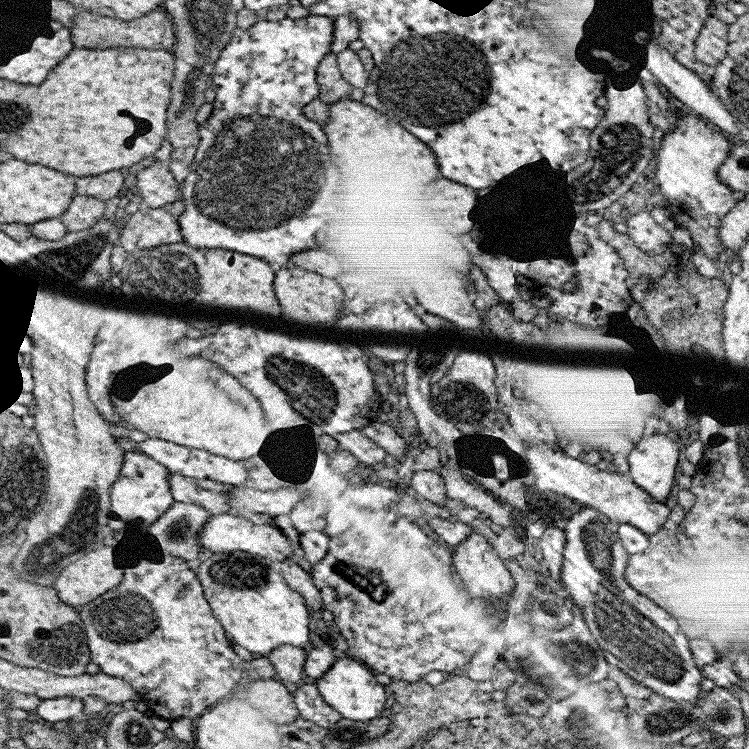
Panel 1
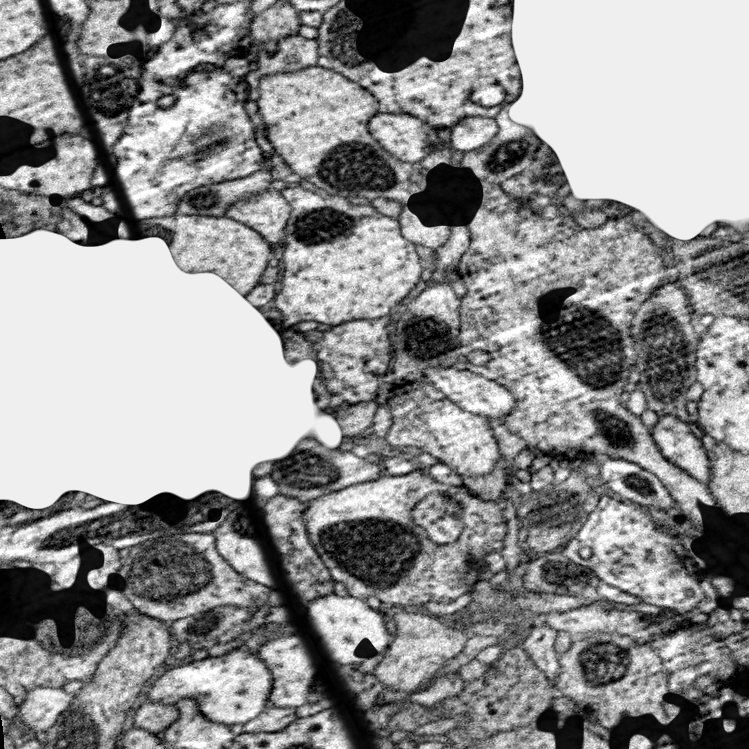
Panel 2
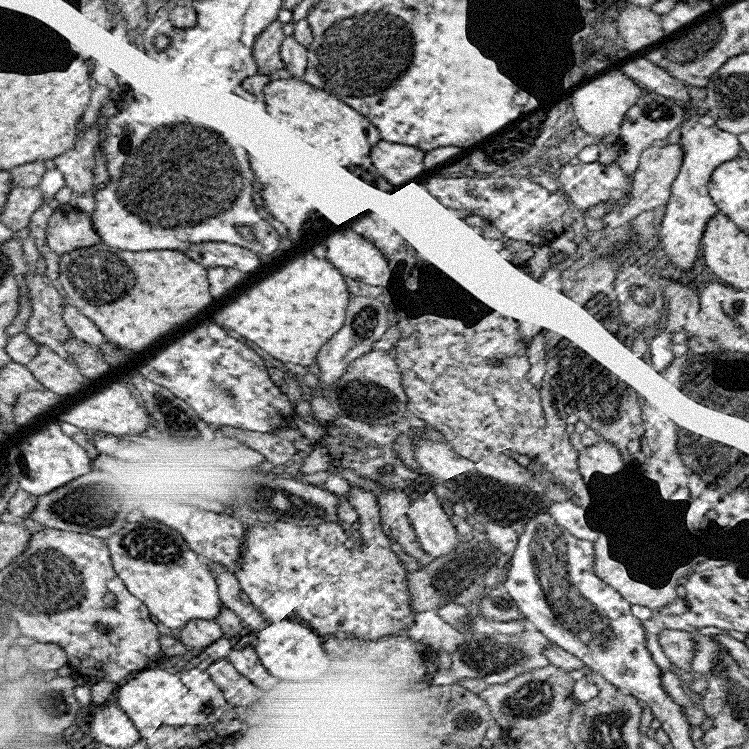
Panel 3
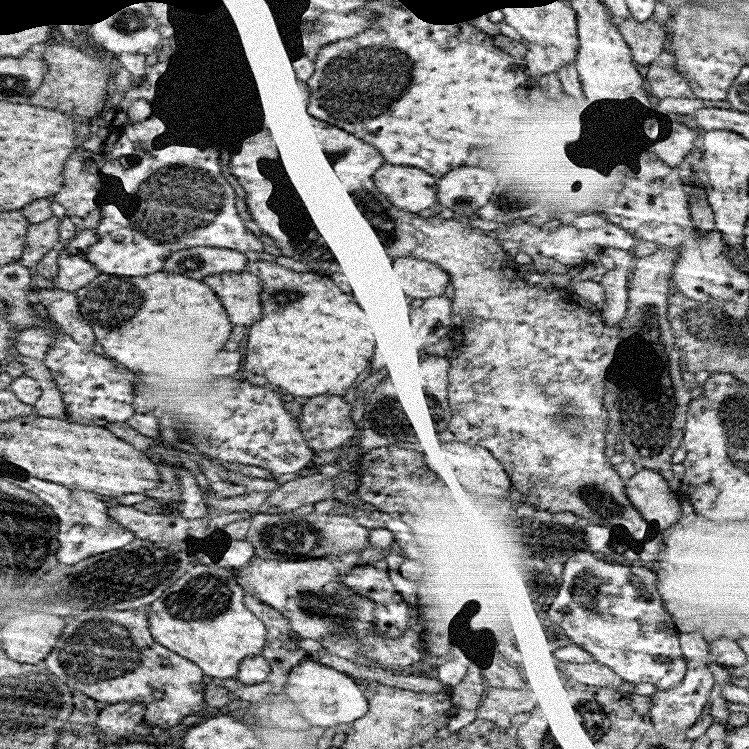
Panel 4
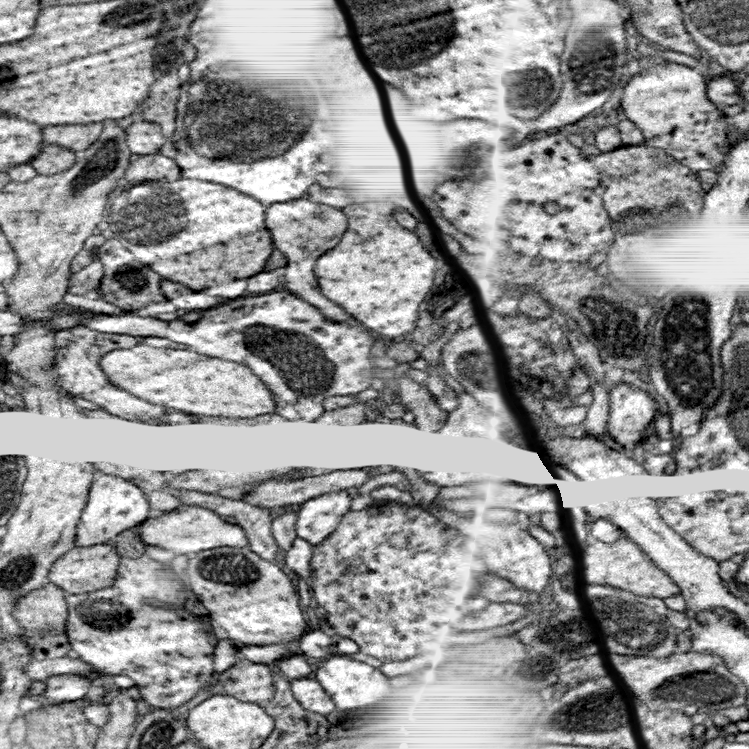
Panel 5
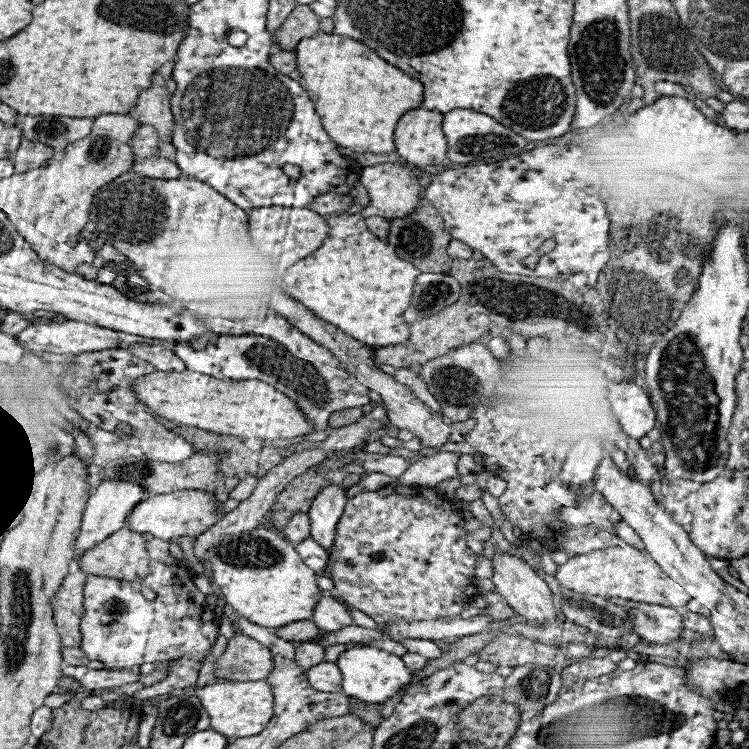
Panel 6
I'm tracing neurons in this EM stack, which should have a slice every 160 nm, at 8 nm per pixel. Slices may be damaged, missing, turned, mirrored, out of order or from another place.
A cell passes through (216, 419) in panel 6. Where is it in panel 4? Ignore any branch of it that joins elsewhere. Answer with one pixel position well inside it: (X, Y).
(92, 459)

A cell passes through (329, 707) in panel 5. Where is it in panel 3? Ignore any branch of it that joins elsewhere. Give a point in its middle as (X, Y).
(244, 660)

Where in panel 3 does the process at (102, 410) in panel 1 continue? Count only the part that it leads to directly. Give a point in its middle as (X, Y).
(14, 378)

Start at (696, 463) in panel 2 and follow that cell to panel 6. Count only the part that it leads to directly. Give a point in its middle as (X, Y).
(631, 407)

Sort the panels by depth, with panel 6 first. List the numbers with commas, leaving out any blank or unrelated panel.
6, 5, 1, 3, 4, 2

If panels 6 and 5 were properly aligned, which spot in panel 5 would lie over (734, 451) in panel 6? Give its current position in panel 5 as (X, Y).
(738, 441)

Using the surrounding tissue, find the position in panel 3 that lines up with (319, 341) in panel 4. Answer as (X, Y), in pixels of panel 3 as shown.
(283, 300)

